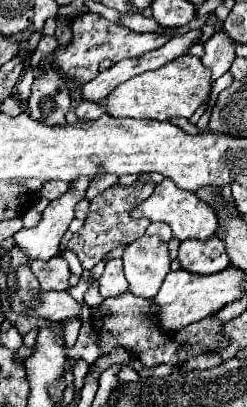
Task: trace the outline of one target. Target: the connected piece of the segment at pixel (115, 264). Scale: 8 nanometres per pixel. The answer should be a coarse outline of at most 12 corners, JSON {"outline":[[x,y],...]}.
{"outline":[[111,259],[101,275],[103,297],[117,297],[129,289],[123,261]]}

